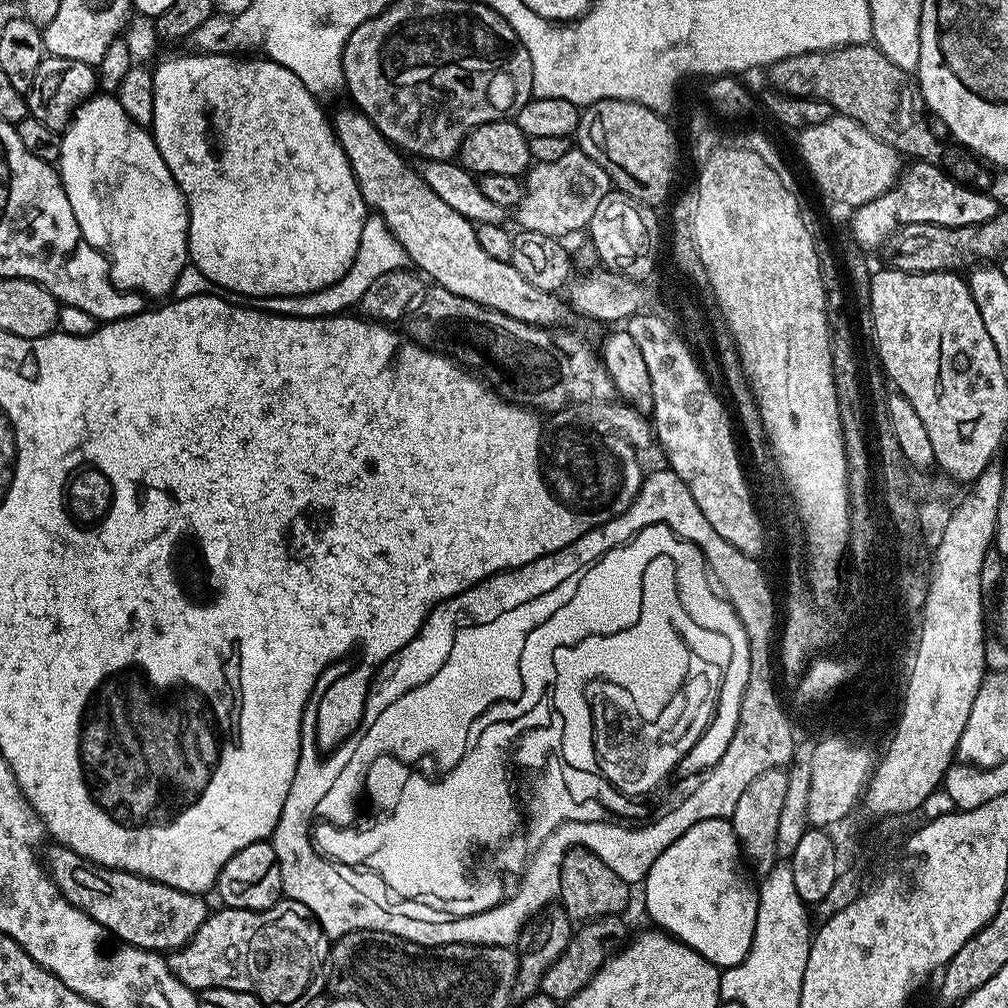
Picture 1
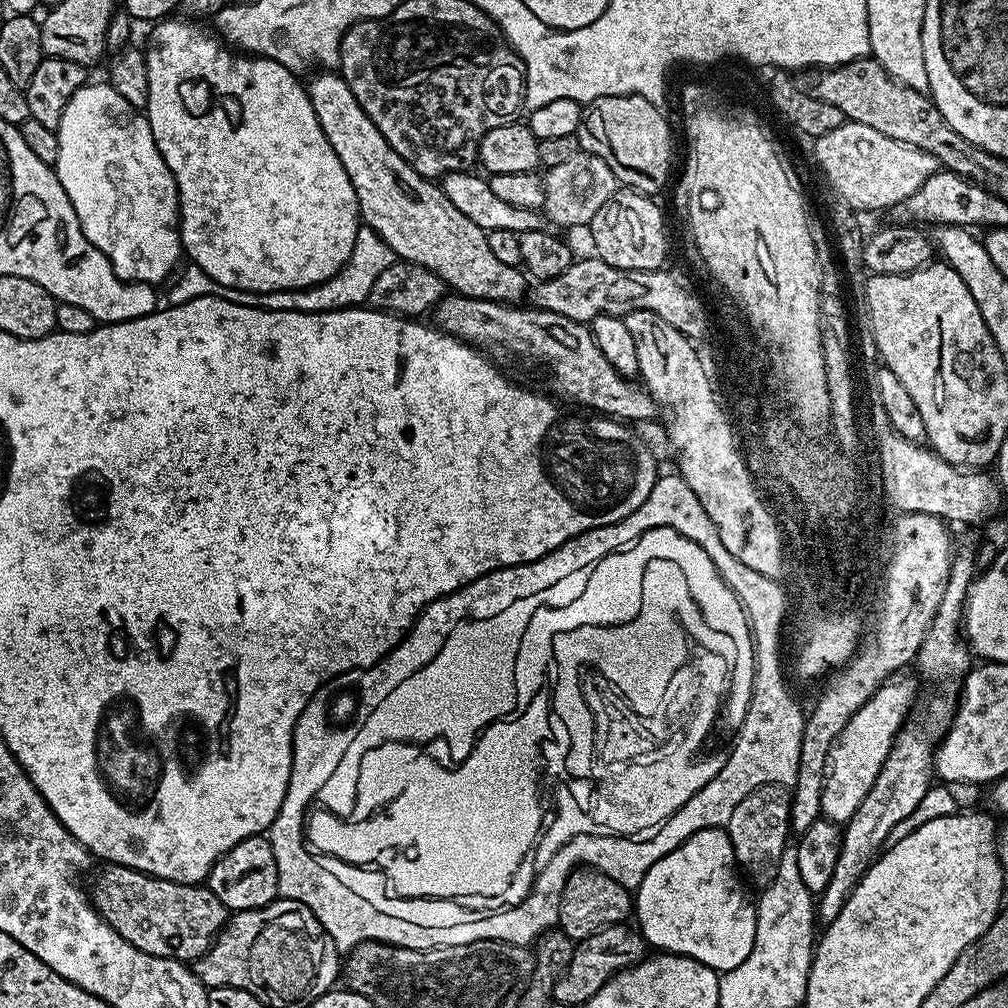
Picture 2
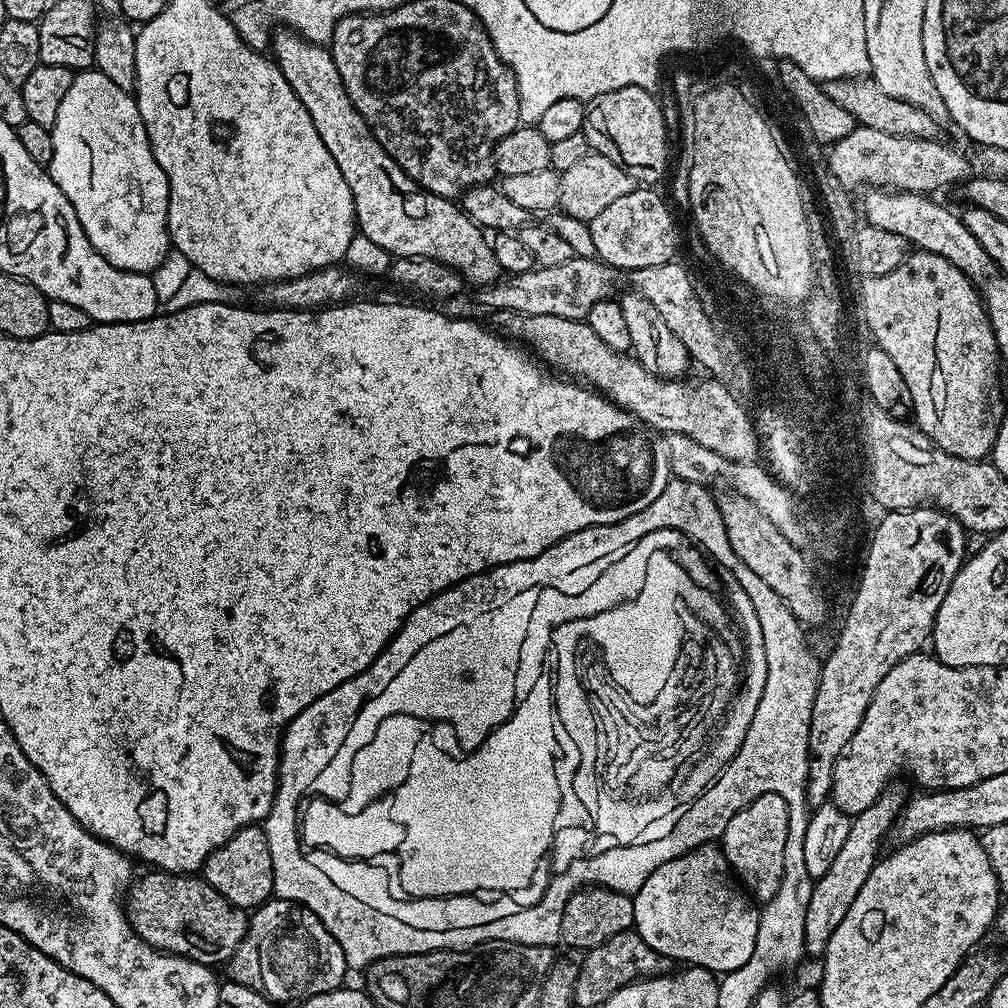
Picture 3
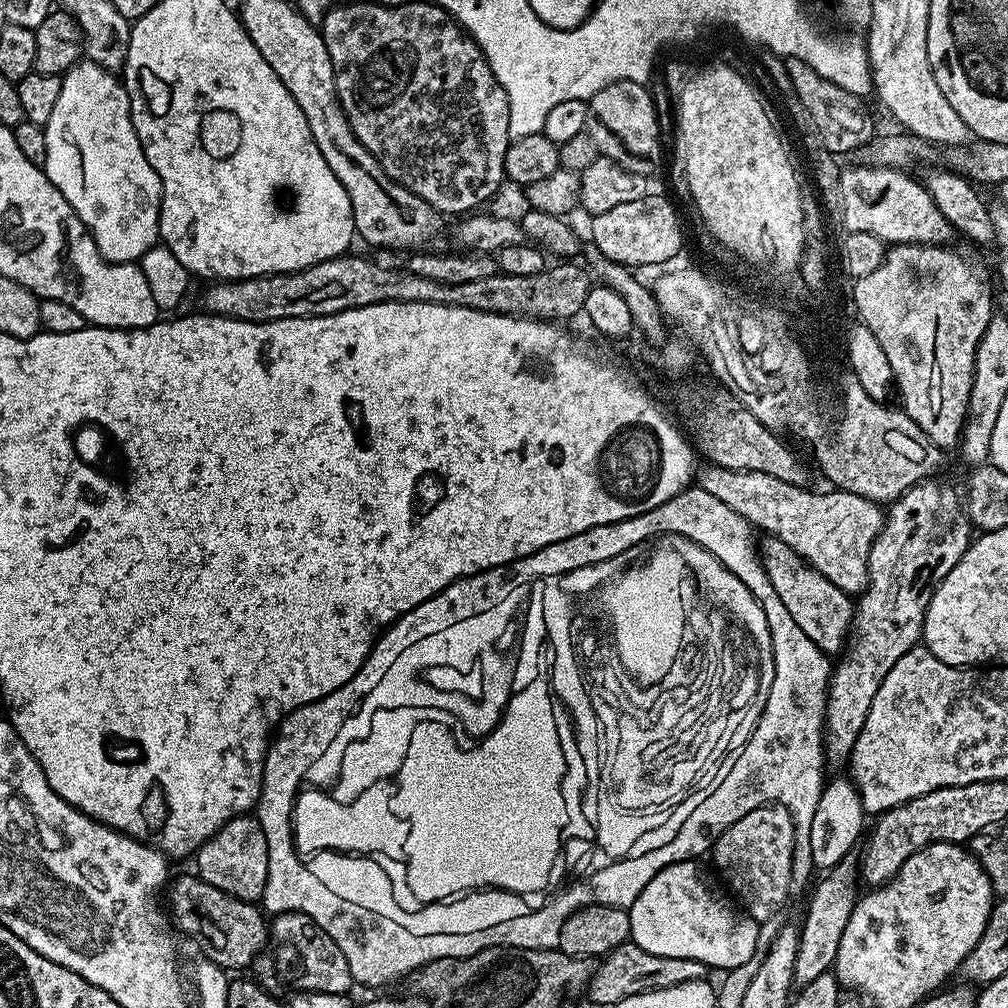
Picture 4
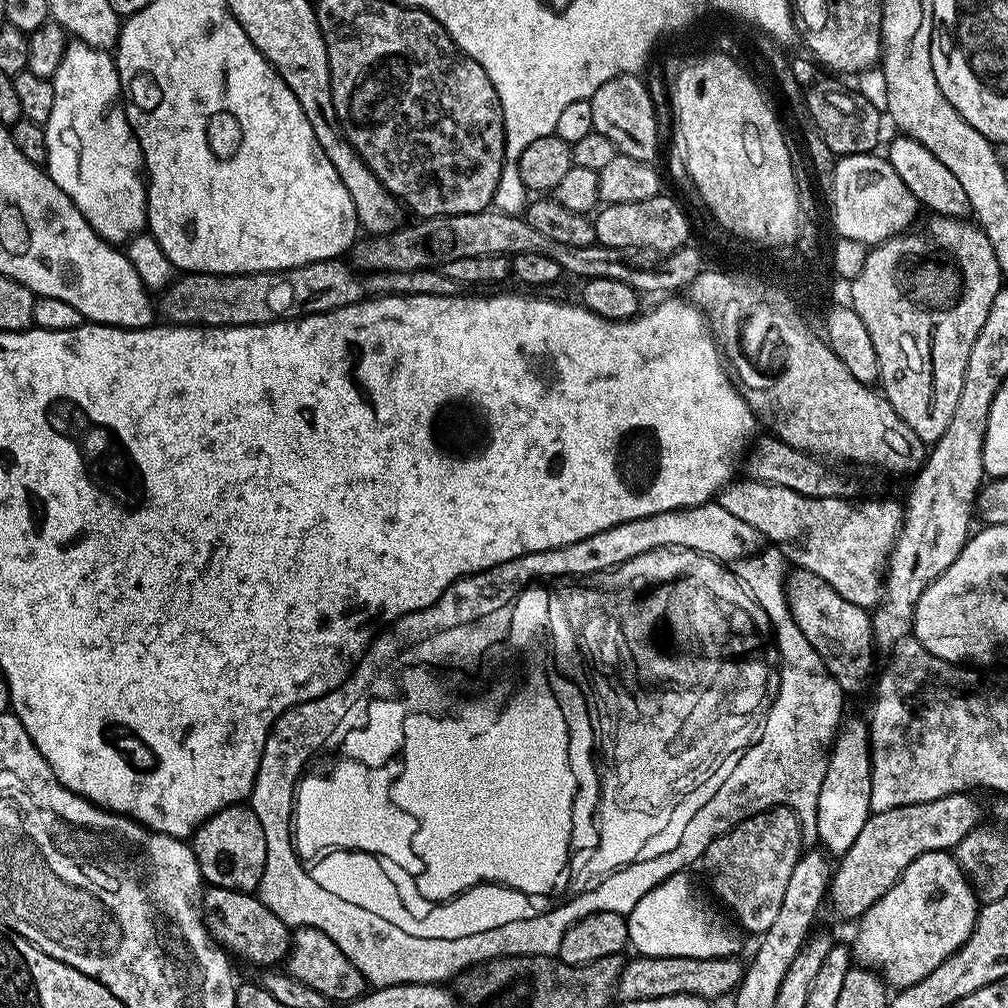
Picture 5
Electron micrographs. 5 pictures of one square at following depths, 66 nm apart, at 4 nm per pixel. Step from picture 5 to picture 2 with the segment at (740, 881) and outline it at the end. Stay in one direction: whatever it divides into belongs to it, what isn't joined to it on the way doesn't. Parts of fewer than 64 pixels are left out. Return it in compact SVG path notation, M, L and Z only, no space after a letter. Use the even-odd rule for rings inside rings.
M767 784L742 798L738 806L734 806L734 814L730 814L726 825L726 831L730 842L734 846L737 865L749 881L753 880L757 884L757 889L763 890L770 886L776 873L778 864L782 859L783 850L790 844L790 806L792 798L789 789L783 784Z

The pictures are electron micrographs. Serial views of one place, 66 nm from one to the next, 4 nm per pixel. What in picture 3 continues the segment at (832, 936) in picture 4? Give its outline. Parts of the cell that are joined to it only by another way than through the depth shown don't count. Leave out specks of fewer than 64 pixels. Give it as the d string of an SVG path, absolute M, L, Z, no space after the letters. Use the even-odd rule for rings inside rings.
M889 786L877 798L874 806L852 817L850 834L846 834L846 842L842 845L842 850L830 862L830 868L826 870L826 874L822 874L822 878L815 880L813 886L805 920L804 951L809 957L811 955L816 958L823 957L826 946L830 942L830 936L834 934L834 930L838 930L842 918L846 918L846 910L850 910L854 898L858 898L858 890L862 890L862 882L870 878L870 870L881 855L880 843L883 842L884 836L886 840L893 822L896 821L896 815L904 809L905 803L906 796L903 796L896 786Z

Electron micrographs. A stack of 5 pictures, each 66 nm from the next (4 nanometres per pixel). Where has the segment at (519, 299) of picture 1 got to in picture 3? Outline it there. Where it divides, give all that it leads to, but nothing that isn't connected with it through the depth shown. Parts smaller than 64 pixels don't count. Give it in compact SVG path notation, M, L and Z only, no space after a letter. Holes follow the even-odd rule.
M278 32L270 40L271 55L286 82L290 82L290 90L294 90L302 106L306 106L306 114L310 114L318 138L322 138L326 150L330 150L334 162L338 162L338 170L342 170L342 178L346 178L346 186L350 186L359 235L370 238L374 246L382 246L392 258L434 258L453 268L469 285L494 284L501 279L498 258L494 258L485 229L477 225L459 203L430 194L414 183L376 141L368 123L358 114L354 102L350 102L346 86L342 86L342 74L338 74L338 66L334 66L331 51L323 44L312 44L297 32Z

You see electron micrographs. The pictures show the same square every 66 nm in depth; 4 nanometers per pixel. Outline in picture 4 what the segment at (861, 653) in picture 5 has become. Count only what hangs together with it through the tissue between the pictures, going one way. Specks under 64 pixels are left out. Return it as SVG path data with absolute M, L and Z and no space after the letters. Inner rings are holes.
M768 538L765 541L764 545L759 545L758 552L764 561L770 586L774 586L778 598L782 598L782 606L786 606L790 618L798 622L802 634L806 634L806 638L810 638L810 642L814 642L814 646L818 646L825 656L832 658L843 653L852 627L853 597L834 586L830 578L805 563L795 552L790 552L781 540Z

